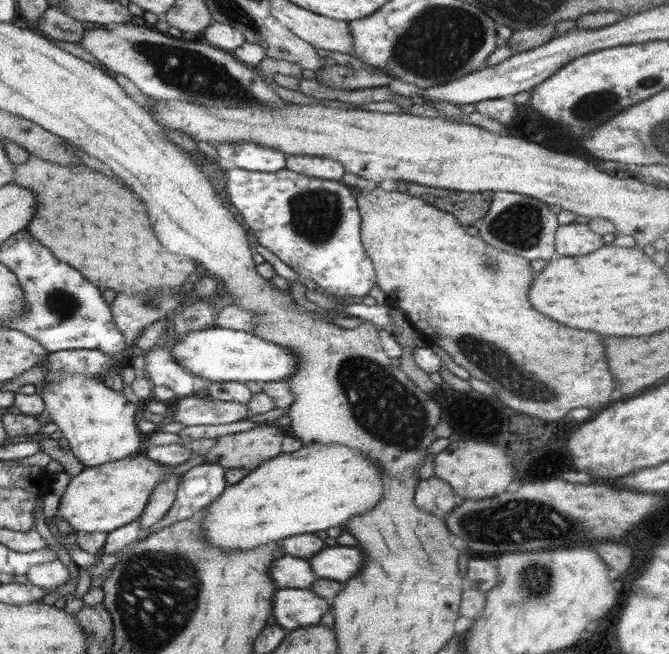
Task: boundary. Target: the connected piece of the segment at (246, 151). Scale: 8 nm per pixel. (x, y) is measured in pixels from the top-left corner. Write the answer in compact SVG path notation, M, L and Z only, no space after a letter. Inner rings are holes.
M244 141L243 144L218 143L215 148L220 162L232 167L264 173L285 169L286 155L272 147Z

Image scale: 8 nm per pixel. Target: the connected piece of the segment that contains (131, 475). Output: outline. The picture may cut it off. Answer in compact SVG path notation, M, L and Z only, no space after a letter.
M136 454L100 466L85 467L78 476L71 477L59 500L55 518L66 520L76 532L116 531L140 519L154 486L158 486L158 482L164 482L166 474L174 472L182 475L190 468L192 464L187 461L186 464L168 466Z

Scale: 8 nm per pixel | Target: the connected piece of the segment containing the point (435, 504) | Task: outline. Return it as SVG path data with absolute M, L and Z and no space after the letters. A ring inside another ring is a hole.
M433 476L419 480L414 502L416 502L419 510L444 520L445 516L456 509L456 506L460 506L464 502L464 499L454 492L448 482Z

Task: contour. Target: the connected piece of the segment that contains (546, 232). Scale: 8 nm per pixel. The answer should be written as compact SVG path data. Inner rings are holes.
M497 190L493 194L486 216L473 224L478 228L479 237L484 242L529 261L552 261L560 256L555 248L555 234L561 224L558 222L557 214L550 210L549 204L516 192Z

